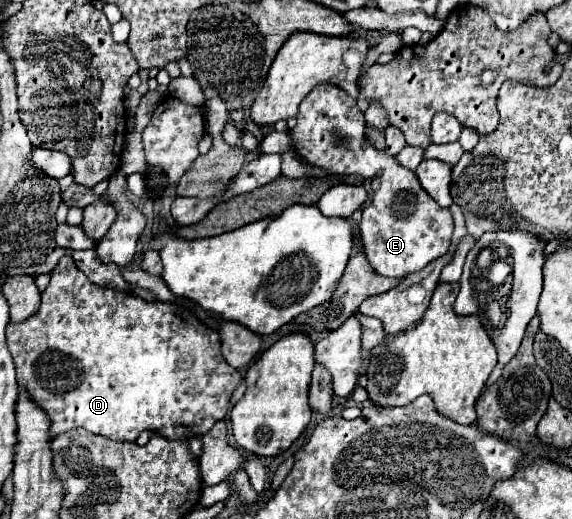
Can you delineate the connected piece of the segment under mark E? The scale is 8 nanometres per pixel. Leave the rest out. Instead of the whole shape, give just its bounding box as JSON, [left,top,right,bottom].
[289,83,453,277]

